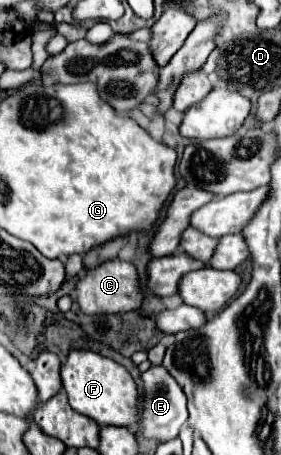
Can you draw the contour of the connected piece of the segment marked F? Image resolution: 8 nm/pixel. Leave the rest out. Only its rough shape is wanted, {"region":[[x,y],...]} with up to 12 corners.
{"region":[[71,350],[69,404],[99,426],[137,424],[137,384],[111,358]]}

